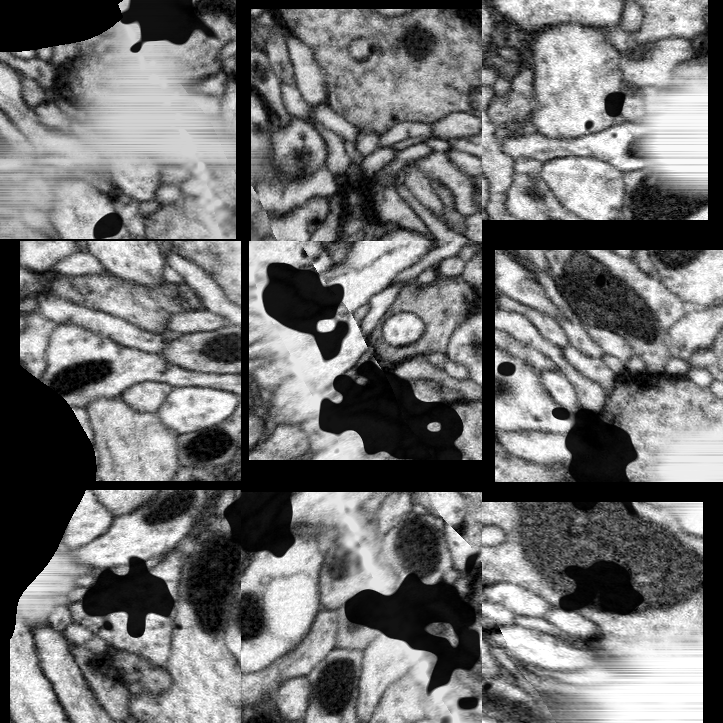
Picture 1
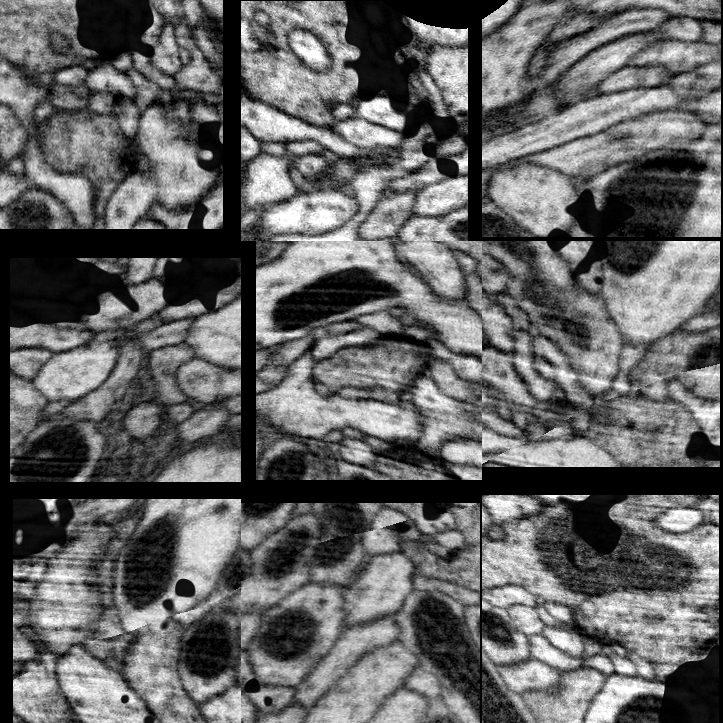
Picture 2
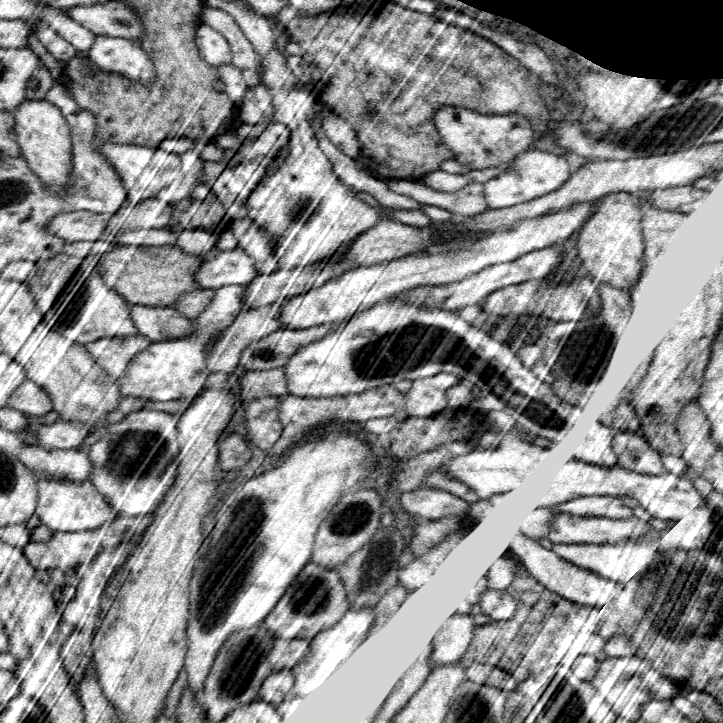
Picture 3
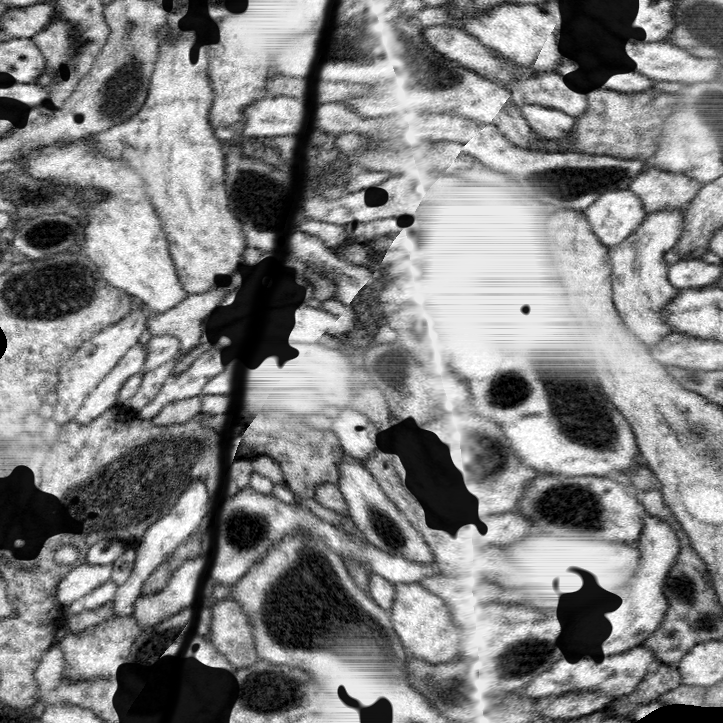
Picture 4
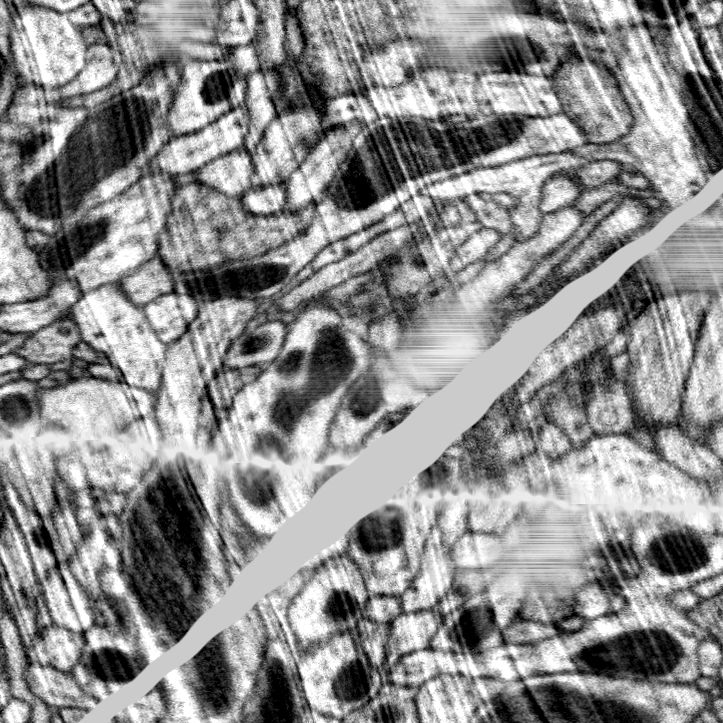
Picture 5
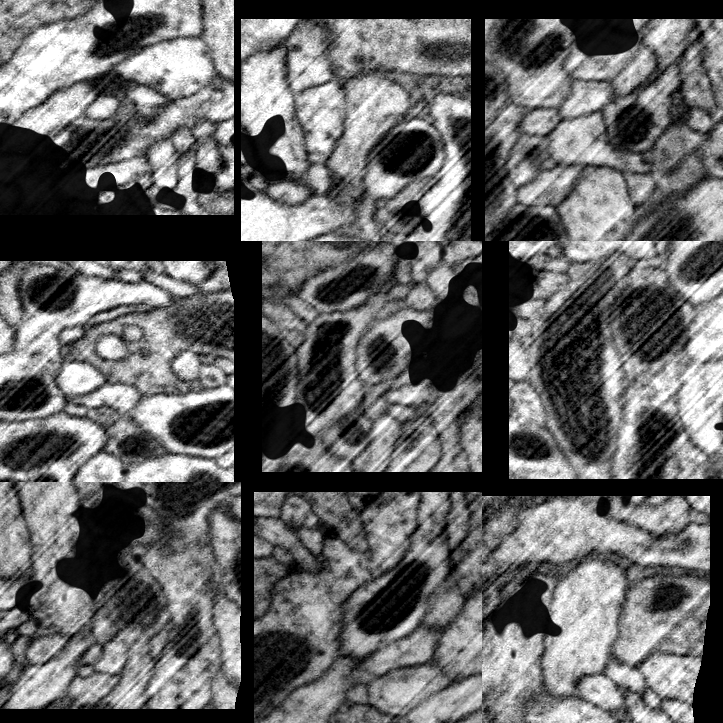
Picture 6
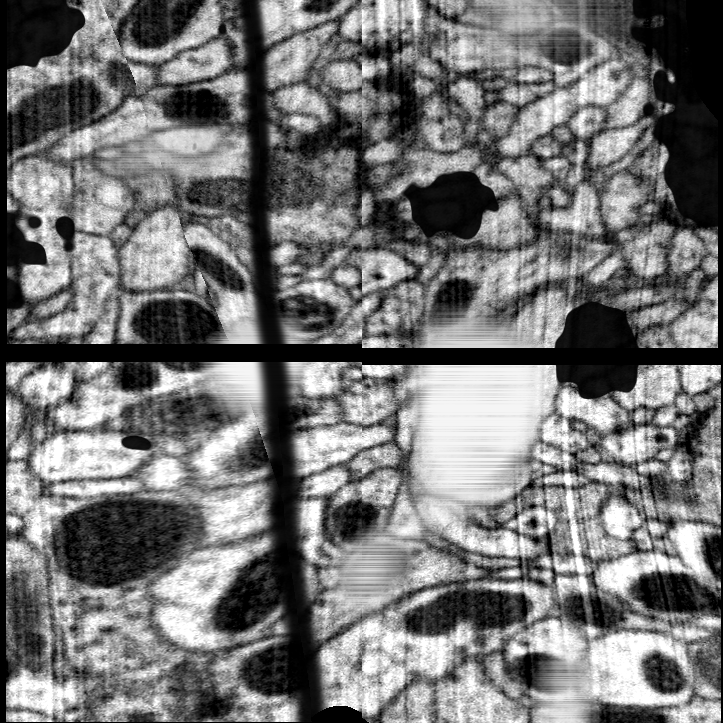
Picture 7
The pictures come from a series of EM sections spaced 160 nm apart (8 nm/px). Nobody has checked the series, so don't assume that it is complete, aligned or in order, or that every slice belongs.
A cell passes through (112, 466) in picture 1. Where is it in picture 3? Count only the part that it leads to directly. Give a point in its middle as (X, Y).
(80, 392)

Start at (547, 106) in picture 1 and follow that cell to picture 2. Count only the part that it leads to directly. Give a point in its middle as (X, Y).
(489, 73)

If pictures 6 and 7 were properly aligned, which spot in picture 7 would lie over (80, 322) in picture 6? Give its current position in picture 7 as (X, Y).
(511, 491)

